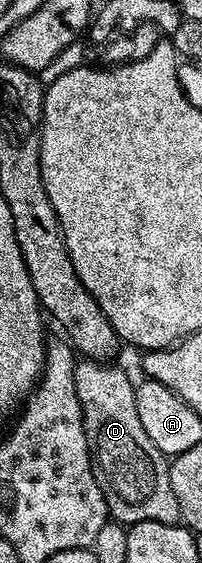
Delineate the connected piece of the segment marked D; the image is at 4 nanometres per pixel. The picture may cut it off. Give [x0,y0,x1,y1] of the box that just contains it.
[75,357,181,525]

